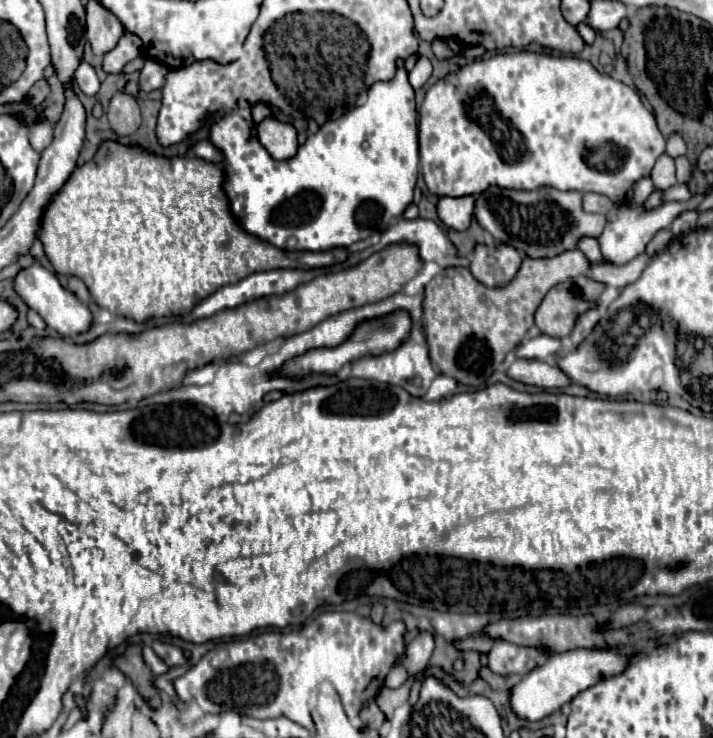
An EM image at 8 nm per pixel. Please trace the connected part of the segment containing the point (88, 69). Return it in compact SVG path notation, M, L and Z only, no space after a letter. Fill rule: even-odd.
M85 59L79 61L79 67L75 69L75 75L73 77L75 77L79 89L85 95L97 95L97 91L99 91L99 77L97 77L95 69Z

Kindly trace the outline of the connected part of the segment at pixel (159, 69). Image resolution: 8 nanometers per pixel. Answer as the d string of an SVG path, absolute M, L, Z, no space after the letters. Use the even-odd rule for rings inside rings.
M145 59L145 65L141 69L141 79L139 79L139 87L143 91L155 91L159 87L163 87L165 77L167 77L167 67L163 67L159 61L155 59Z

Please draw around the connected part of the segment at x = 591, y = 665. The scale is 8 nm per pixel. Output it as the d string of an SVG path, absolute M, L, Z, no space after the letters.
M607 647L607 651L599 649L575 649L565 651L559 655L549 657L549 661L543 667L533 669L529 675L525 675L523 681L519 681L513 687L511 695L511 707L513 711L529 721L539 721L555 711L559 711L565 703L575 699L579 691L585 691L587 687L593 687L599 683L599 679L607 679L611 675L619 675L623 667L627 667L627 655L623 647Z

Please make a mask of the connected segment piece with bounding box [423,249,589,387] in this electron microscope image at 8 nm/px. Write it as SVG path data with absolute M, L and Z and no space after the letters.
M575 249L575 251L563 251L563 255L555 255L555 259L527 259L523 255L523 263L511 283L507 287L483 287L469 269L465 267L447 267L445 275L437 275L427 287L425 287L425 299L423 299L423 327L425 337L429 345L431 361L439 367L443 375L455 377L463 385L471 387L485 387L491 373L497 371L497 367L505 361L507 353L517 347L517 343L525 337L529 327L533 325L533 313L539 307L545 293L575 275L585 275L589 269L587 257Z

